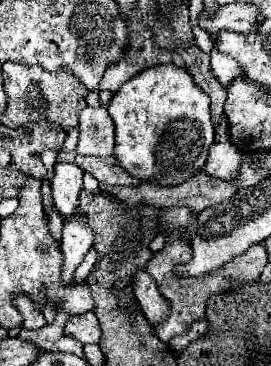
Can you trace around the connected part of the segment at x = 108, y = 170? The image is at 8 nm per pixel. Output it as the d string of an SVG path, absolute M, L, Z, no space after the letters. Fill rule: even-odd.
M61 151L59 161L71 161L77 163L83 171L91 173L97 181L109 183L109 185L129 185L131 177L115 165L113 157L81 157L77 151Z

